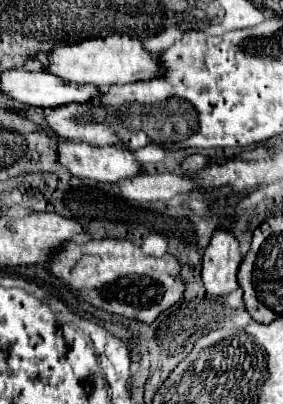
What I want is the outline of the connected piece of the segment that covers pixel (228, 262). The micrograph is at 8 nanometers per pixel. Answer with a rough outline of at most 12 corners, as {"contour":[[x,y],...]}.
{"contour":[[217,229],[203,255],[201,279],[215,297],[233,293],[239,243]]}

